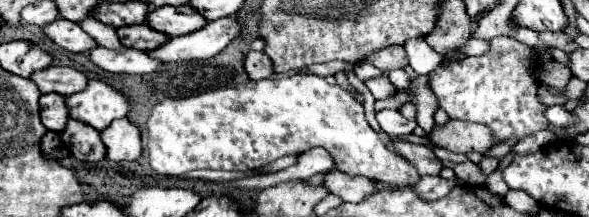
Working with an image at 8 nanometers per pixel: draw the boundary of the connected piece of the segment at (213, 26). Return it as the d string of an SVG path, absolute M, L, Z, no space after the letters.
M221 18L207 22L201 30L195 30L187 36L167 38L165 44L147 52L151 58L159 62L183 62L183 60L199 60L199 58L213 58L219 54L233 38L241 32L241 24L237 18Z

